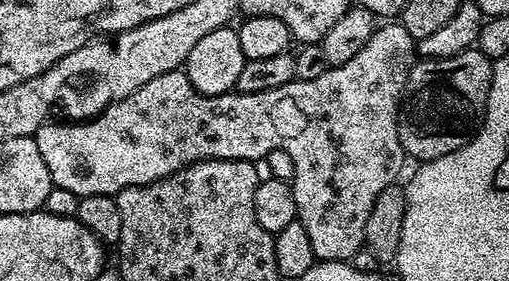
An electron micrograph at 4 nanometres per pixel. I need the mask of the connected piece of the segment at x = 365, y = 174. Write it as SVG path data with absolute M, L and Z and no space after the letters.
M388 20L377 25L376 29L372 31L370 40L366 40L362 52L358 52L358 56L354 56L354 60L346 60L346 64L341 66L329 66L328 70L322 72L322 76L317 76L315 80L306 80L305 82L293 80L278 88L270 88L266 92L254 92L253 94L239 92L229 92L218 96L200 94L194 88L194 84L190 84L187 73L179 68L155 77L144 87L134 91L132 95L113 101L112 106L104 106L96 117L88 121L77 121L75 124L63 126L60 122L49 120L36 129L34 137L38 144L38 152L42 152L42 160L46 160L46 168L50 168L53 186L66 188L66 192L74 192L81 198L95 194L114 196L118 191L131 186L145 186L151 182L162 180L190 164L201 162L207 158L217 158L218 160L238 160L239 158L257 160L256 158L260 158L260 160L264 160L272 150L290 152L294 160L294 176L291 183L296 208L300 213L298 221L304 225L307 234L310 235L310 245L314 247L314 256L322 262L346 262L351 260L364 246L366 220L370 220L370 211L374 209L374 200L378 200L379 194L399 179L396 177L399 176L404 162L406 163L406 155L400 143L400 100L404 93L406 80L418 61L416 44L417 39L412 38L410 32L406 32L406 28L401 26L399 21Z

